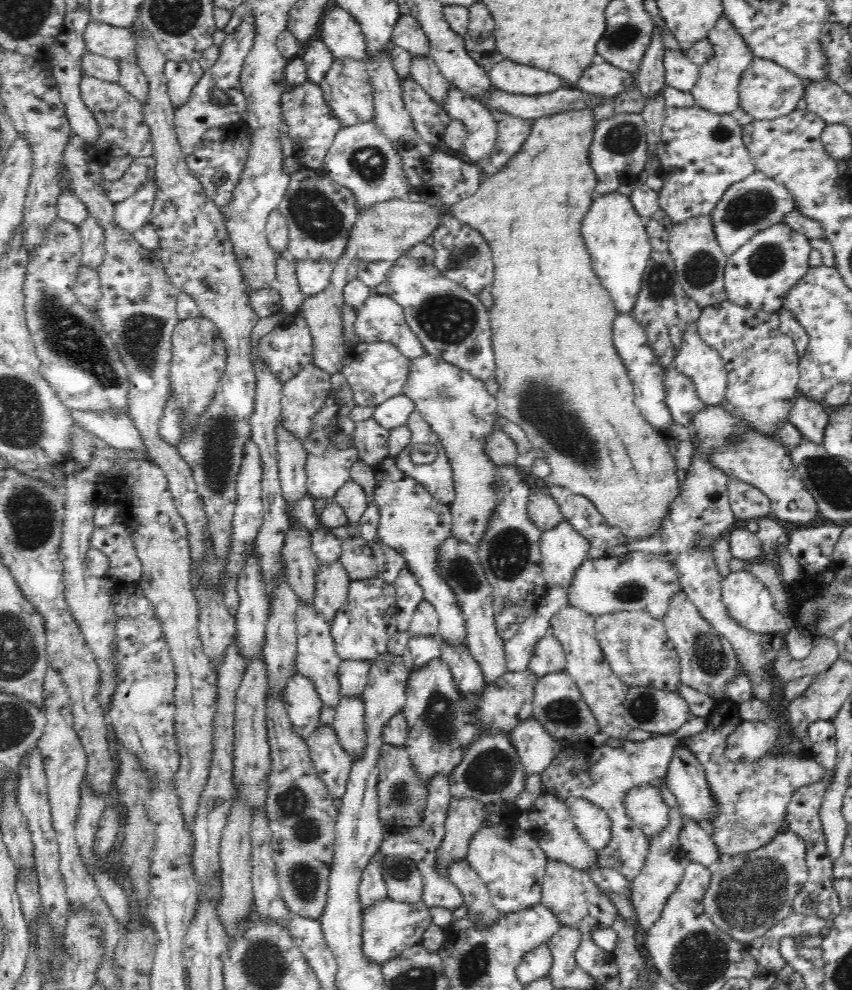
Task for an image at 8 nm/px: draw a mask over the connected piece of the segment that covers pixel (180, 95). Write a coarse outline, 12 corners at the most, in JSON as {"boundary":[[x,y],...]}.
{"boundary":[[196,59],[165,64],[175,108],[187,101],[204,71]]}

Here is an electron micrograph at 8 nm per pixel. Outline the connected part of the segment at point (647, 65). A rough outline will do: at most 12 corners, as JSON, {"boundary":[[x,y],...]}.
{"boundary":[[653,30],[634,75],[646,99],[666,88],[663,56],[667,48]]}

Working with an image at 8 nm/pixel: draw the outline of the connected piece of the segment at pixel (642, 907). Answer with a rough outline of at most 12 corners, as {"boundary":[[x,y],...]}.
{"boundary":[[668,777],[654,780],[670,807],[666,828],[628,895],[646,930],[658,920],[686,866],[684,816]]}

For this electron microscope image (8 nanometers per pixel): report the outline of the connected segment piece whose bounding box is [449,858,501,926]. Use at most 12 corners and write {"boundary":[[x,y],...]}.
{"boundary":[[466,858],[450,865],[449,881],[461,892],[476,926],[494,924],[486,883]]}

